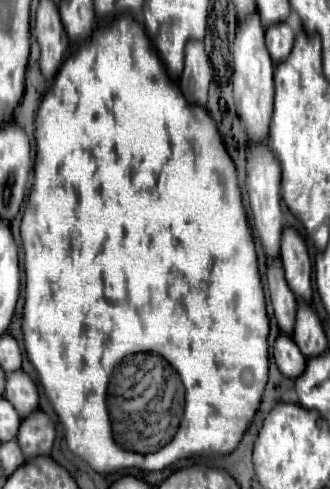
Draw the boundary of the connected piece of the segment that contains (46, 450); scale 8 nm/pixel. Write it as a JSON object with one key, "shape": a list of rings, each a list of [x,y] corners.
{"shape":[[[37,410],[31,416],[23,418],[17,442],[27,458],[49,456],[53,440],[55,440],[55,424],[43,410]]]}

